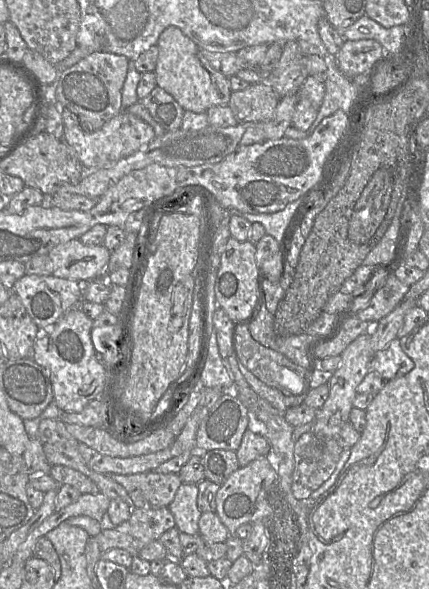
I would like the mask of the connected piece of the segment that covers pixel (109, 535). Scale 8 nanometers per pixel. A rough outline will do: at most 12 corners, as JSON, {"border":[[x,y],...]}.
{"border":[[168,507],[133,508],[95,538],[102,553],[139,556],[175,526]]}

